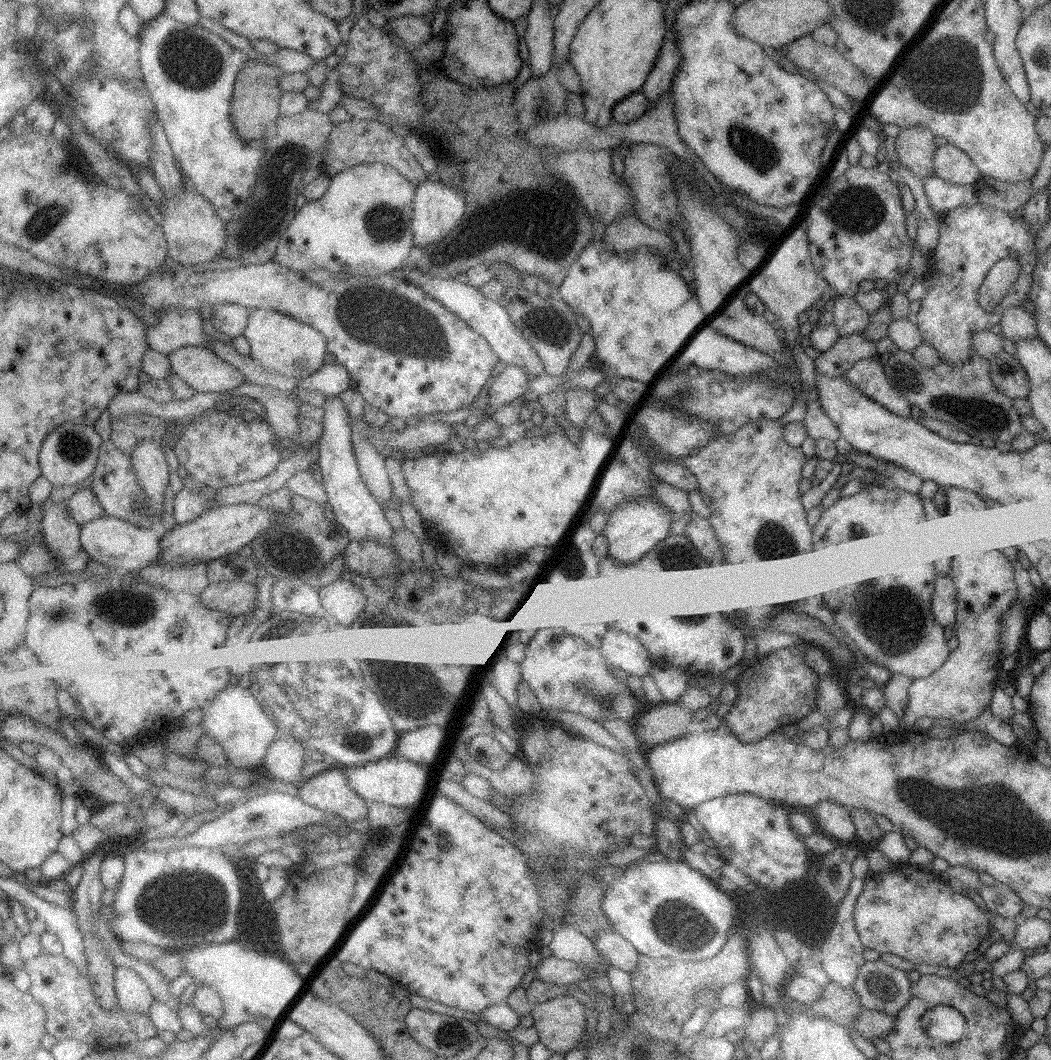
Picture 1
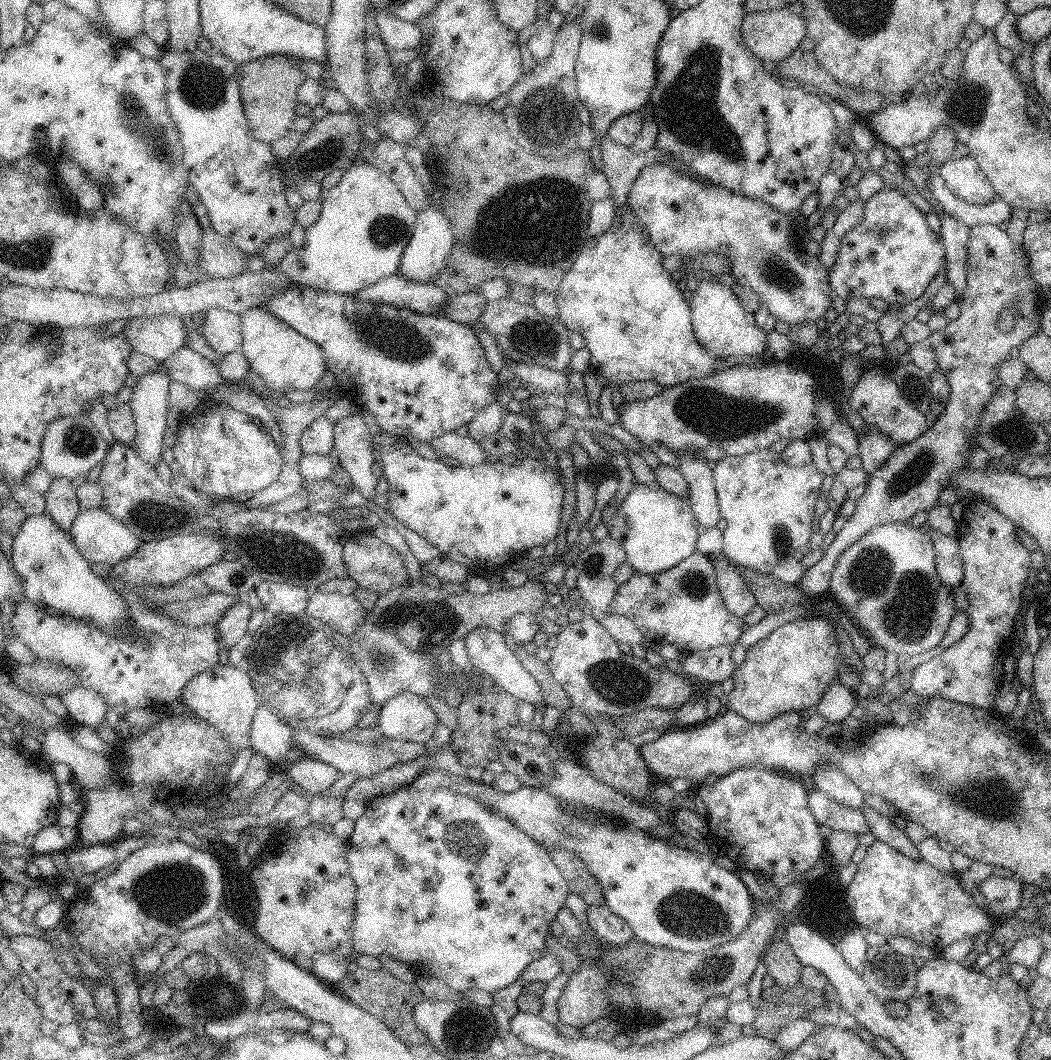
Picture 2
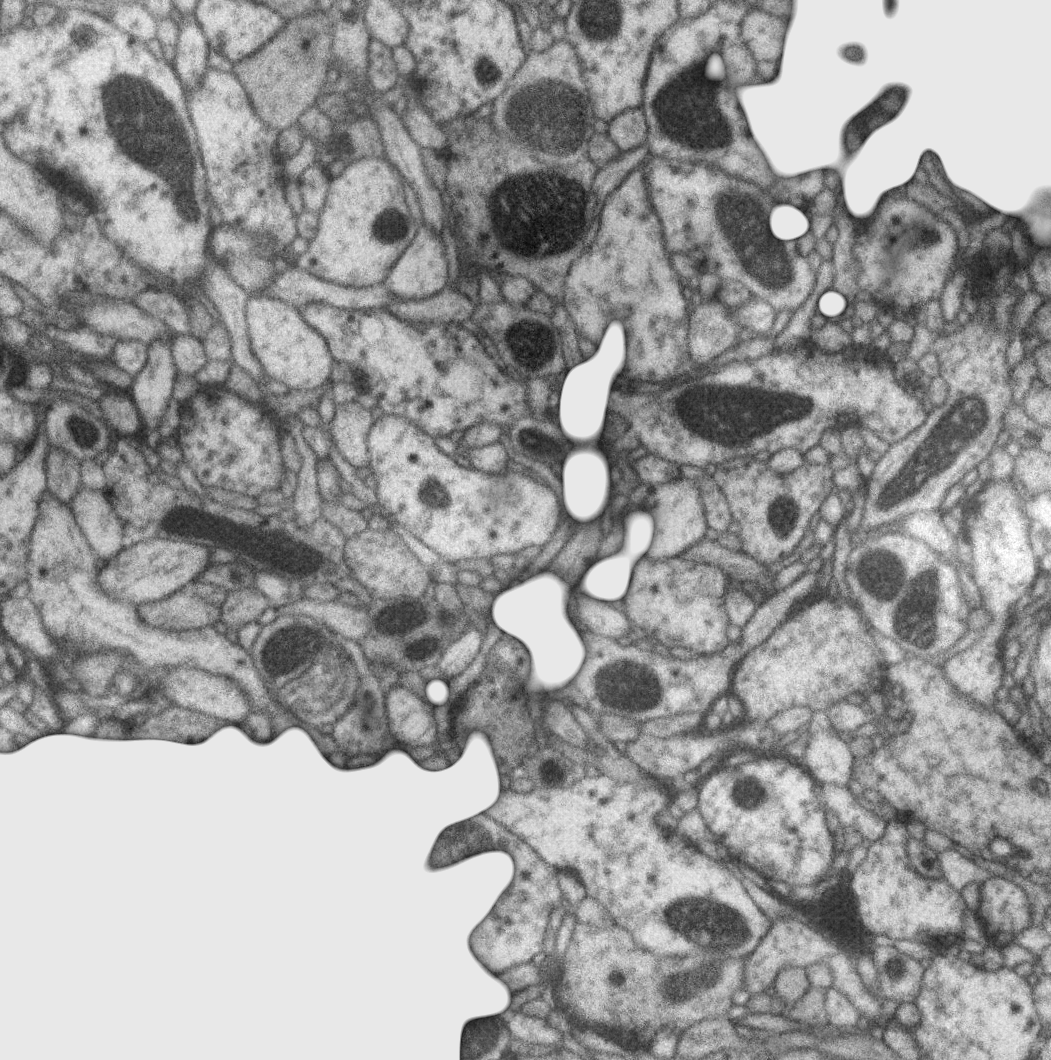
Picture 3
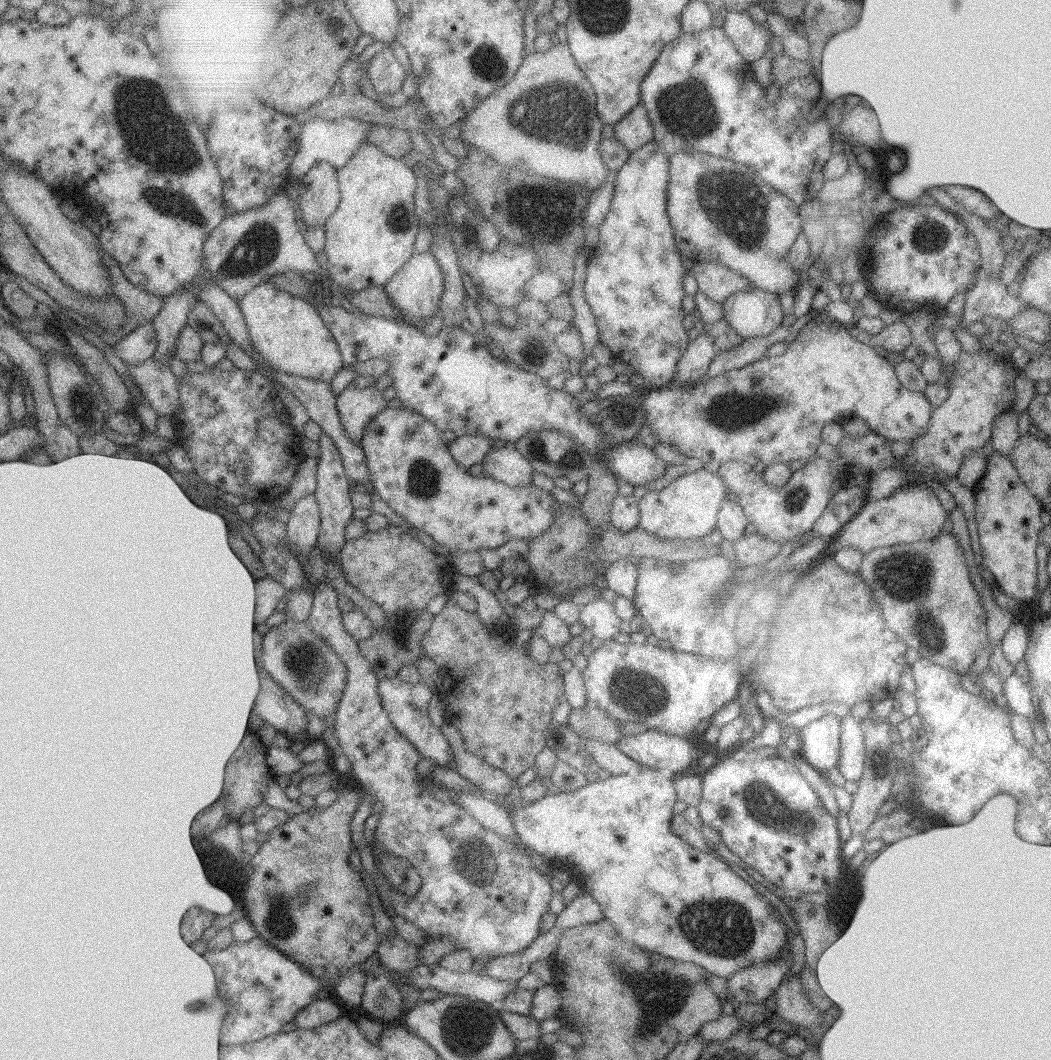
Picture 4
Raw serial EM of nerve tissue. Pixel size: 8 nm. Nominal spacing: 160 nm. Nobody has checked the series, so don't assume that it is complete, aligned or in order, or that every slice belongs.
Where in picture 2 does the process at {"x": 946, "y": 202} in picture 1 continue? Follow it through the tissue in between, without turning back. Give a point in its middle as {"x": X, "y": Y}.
{"x": 998, "y": 212}

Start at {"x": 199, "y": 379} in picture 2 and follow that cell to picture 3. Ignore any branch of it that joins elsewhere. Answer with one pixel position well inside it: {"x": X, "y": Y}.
{"x": 191, "y": 353}

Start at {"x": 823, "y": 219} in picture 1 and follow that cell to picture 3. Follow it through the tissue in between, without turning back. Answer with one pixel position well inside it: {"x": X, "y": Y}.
{"x": 908, "y": 255}

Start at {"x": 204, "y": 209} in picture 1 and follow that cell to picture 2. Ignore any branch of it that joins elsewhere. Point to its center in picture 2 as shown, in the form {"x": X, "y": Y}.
{"x": 223, "y": 259}

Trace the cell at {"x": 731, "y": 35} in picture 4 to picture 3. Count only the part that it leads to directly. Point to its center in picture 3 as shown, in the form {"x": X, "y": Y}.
{"x": 769, "y": 38}

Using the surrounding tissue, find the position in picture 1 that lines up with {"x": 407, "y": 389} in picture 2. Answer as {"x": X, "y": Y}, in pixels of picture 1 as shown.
{"x": 410, "y": 374}

